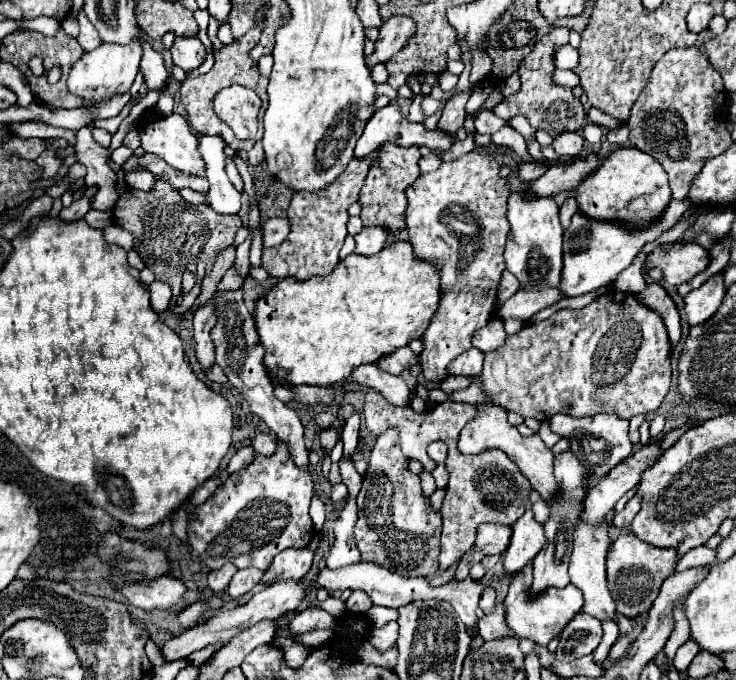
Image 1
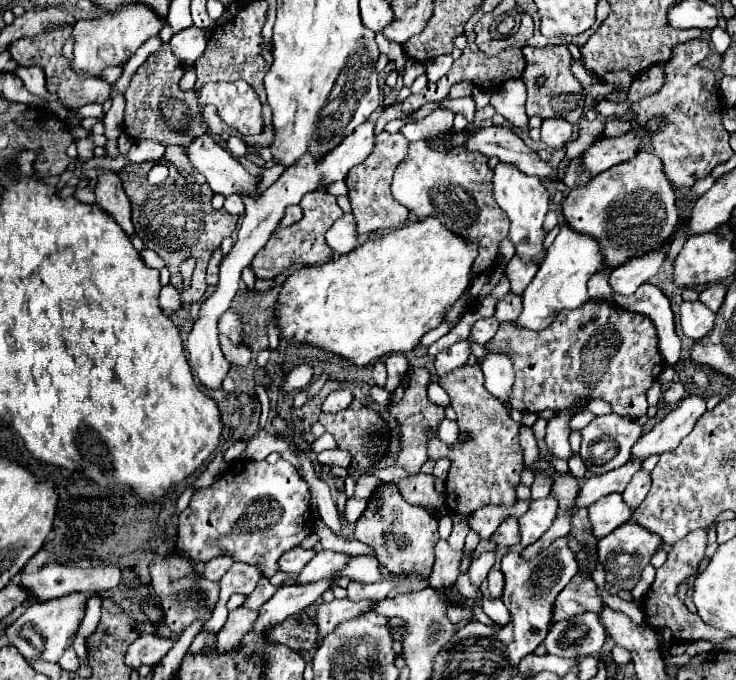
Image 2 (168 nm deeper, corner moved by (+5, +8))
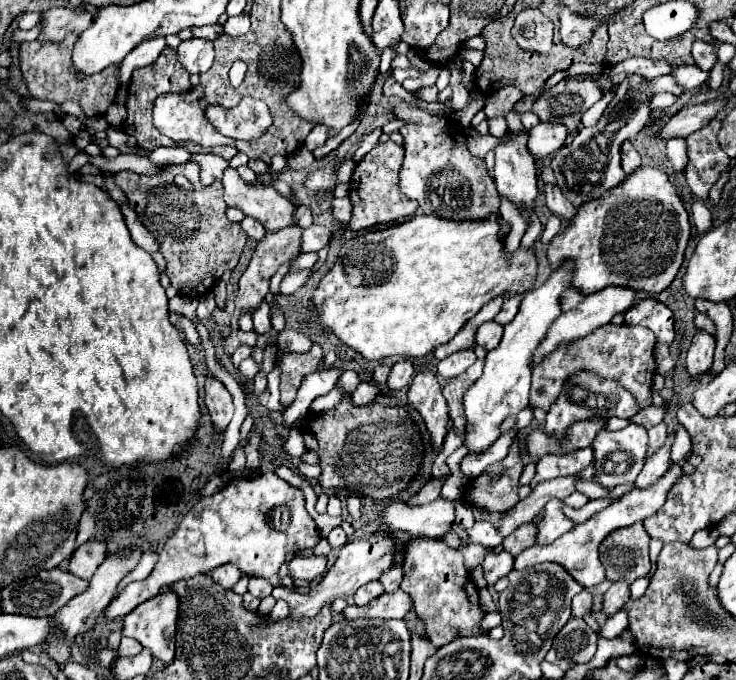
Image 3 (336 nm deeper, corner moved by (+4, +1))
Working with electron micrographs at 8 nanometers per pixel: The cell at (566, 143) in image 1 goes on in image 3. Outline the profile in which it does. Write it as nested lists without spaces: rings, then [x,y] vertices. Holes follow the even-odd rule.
[[[540,122],[528,132],[528,148],[536,158],[546,158],[564,146],[566,126],[558,122]]]

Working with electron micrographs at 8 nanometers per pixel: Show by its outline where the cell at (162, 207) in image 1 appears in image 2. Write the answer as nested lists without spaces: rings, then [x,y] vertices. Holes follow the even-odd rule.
[[[145,161],[145,163],[127,165],[119,171],[123,189],[131,201],[131,221],[135,225],[135,235],[145,243],[147,249],[153,249],[165,261],[165,267],[171,273],[171,285],[179,291],[181,301],[185,305],[191,305],[191,303],[197,303],[207,291],[205,269],[207,269],[207,261],[213,249],[221,245],[223,237],[233,233],[239,217],[227,213],[225,209],[213,209],[211,207],[213,191],[209,189],[209,185],[207,183],[191,185],[173,167],[169,167],[169,177],[161,185],[149,185],[147,171],[151,167],[153,163]],[[187,257],[195,257],[197,267],[193,271],[191,289],[183,291],[179,263]]]

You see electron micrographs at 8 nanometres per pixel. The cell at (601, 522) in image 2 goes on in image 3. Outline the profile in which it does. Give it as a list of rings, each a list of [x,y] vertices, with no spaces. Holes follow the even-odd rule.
[[[672,464],[668,468],[668,472],[664,476],[660,476],[660,480],[656,480],[656,484],[644,488],[644,490],[632,490],[628,494],[624,494],[622,498],[614,500],[606,510],[594,514],[588,522],[582,522],[582,524],[576,524],[574,530],[570,530],[568,534],[560,536],[556,542],[548,544],[548,546],[532,546],[532,548],[526,548],[524,552],[520,552],[516,556],[516,564],[514,568],[516,570],[524,570],[524,568],[530,568],[534,564],[540,564],[540,562],[556,562],[560,564],[574,580],[578,580],[584,588],[592,588],[596,584],[600,584],[606,576],[604,576],[604,568],[600,564],[600,558],[598,558],[598,546],[600,542],[610,534],[614,532],[616,528],[622,528],[622,526],[630,526],[638,520],[646,520],[648,516],[656,514],[660,506],[664,506],[666,502],[666,496],[670,492],[670,488],[680,480],[680,476],[684,474],[682,470],[682,464]]]

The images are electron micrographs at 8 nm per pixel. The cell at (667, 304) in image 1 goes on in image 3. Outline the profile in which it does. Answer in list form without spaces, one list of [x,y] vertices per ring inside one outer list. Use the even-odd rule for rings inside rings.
[[[644,298],[624,314],[626,324],[646,326],[656,334],[658,342],[672,344],[674,340],[674,314],[656,298]]]

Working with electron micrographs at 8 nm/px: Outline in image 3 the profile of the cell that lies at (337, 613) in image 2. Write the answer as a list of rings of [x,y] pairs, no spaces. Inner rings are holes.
[[[400,588],[392,594],[382,594],[372,604],[366,606],[348,606],[344,610],[346,620],[358,620],[358,618],[404,618],[408,610],[412,608],[412,598]]]

